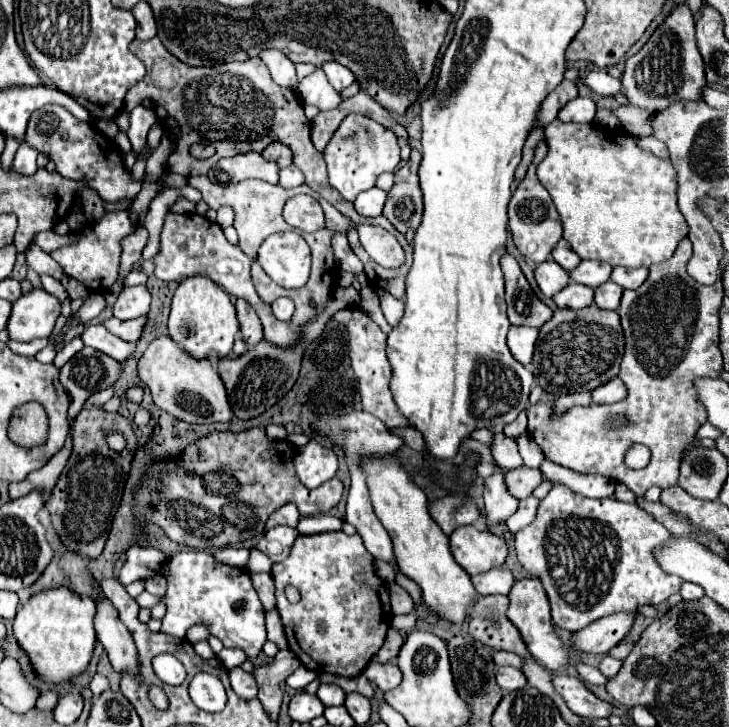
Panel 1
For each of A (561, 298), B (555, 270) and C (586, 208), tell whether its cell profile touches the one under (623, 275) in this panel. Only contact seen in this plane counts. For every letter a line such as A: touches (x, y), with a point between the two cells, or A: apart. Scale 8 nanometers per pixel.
A: apart
B: apart
C: touches (631, 267)

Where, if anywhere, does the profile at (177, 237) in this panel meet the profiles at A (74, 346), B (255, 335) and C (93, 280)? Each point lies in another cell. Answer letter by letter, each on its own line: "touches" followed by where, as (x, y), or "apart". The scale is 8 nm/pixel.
A: apart
B: touches (255, 312)
C: apart

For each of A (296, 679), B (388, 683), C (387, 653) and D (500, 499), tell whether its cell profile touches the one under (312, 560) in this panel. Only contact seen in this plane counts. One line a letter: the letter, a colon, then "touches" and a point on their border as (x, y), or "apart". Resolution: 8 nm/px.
A: touches (309, 669)
B: touches (366, 666)
C: touches (382, 644)
D: apart

